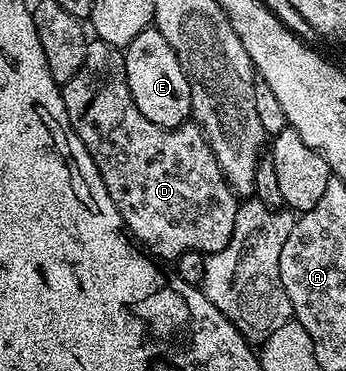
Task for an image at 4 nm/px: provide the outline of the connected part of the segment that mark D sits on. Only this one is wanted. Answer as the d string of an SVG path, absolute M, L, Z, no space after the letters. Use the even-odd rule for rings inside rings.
M93 38L86 49L86 61L82 61L82 69L78 69L78 73L74 73L74 77L63 84L62 90L70 125L82 145L86 145L94 165L98 165L106 193L110 193L110 201L114 201L129 236L145 252L160 261L175 261L187 251L202 251L205 256L209 256L215 251L226 249L234 233L236 216L242 207L236 204L238 196L218 165L208 138L192 121L181 127L163 127L142 117L138 105L134 105L134 97L130 97L126 61L121 48Z

